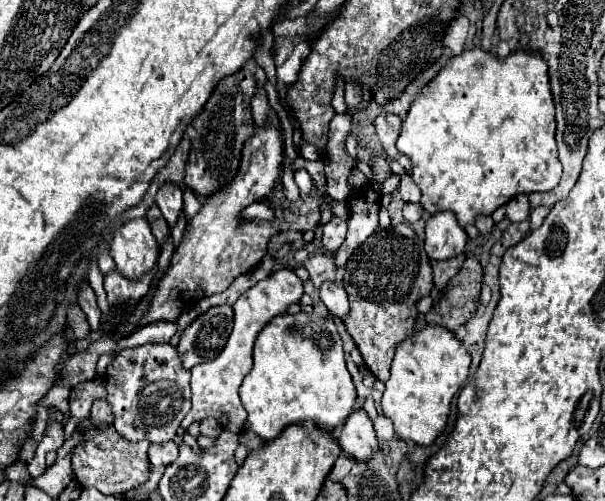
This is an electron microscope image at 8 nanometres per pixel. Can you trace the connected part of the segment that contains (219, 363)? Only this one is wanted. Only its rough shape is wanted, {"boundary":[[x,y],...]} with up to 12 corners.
{"boundary":[[279,269],[233,305],[235,325],[215,361],[191,369],[181,423],[213,417],[243,432],[237,389],[251,371],[255,337],[303,295]]}

